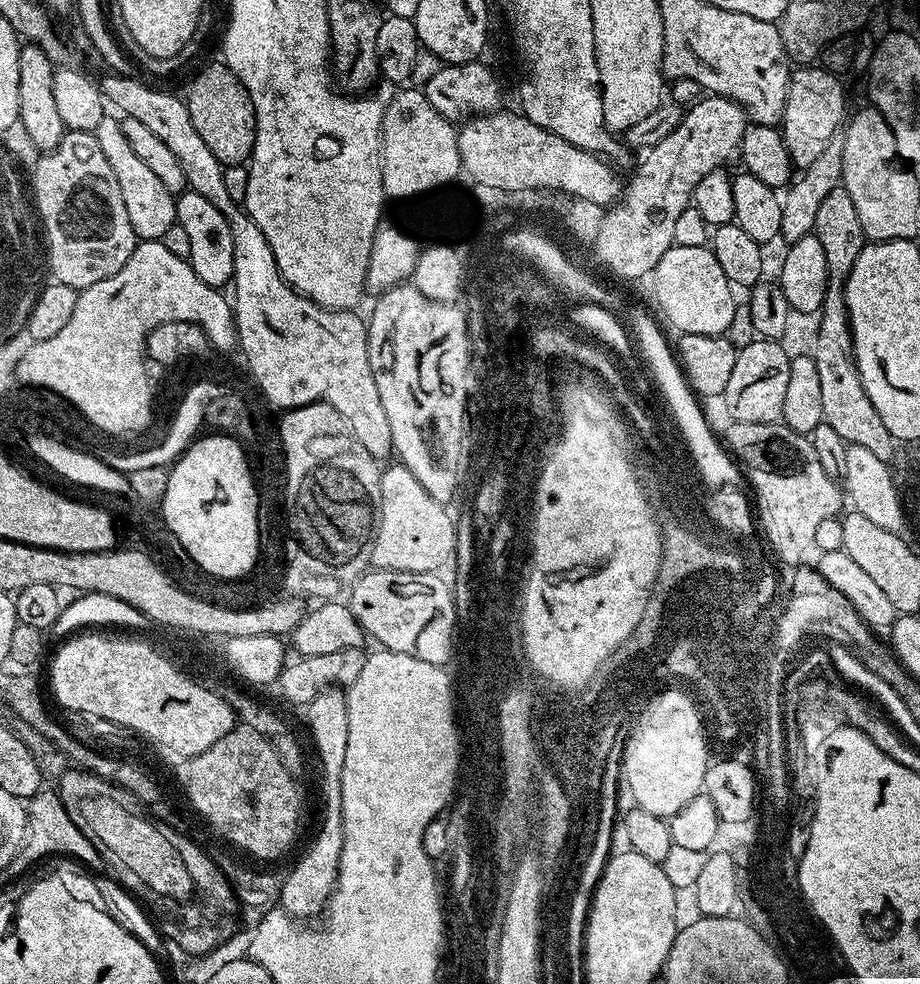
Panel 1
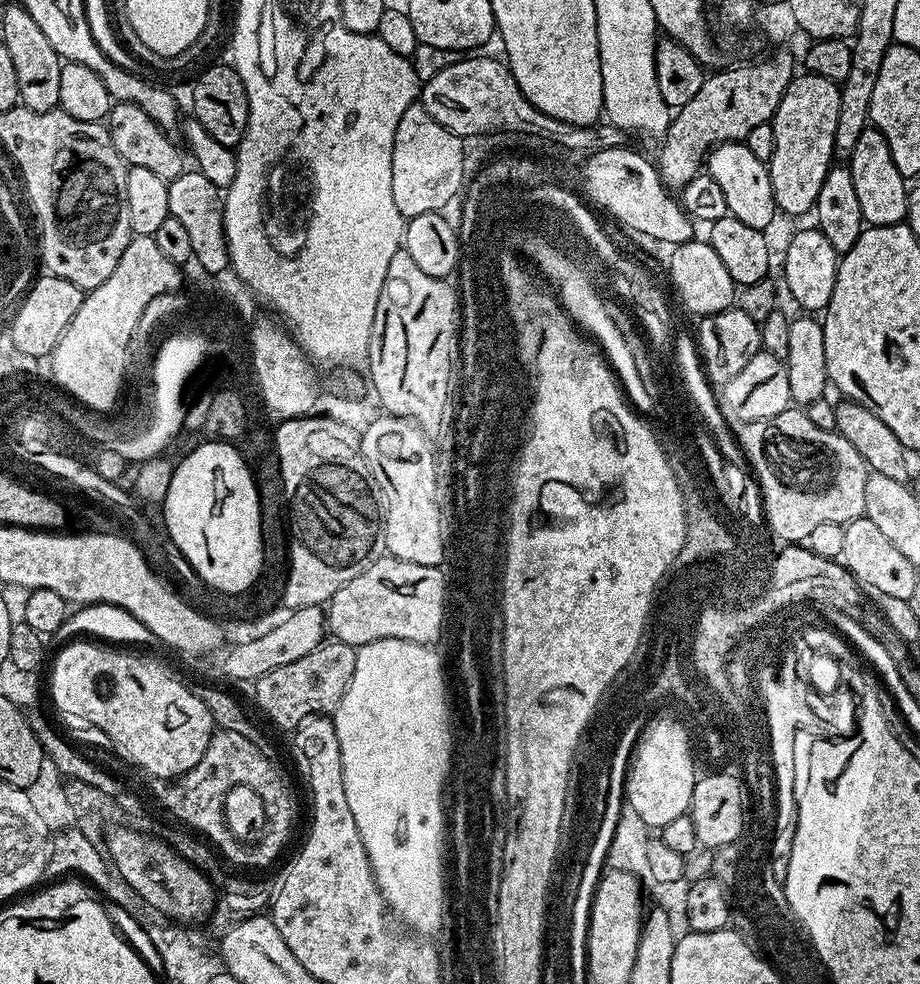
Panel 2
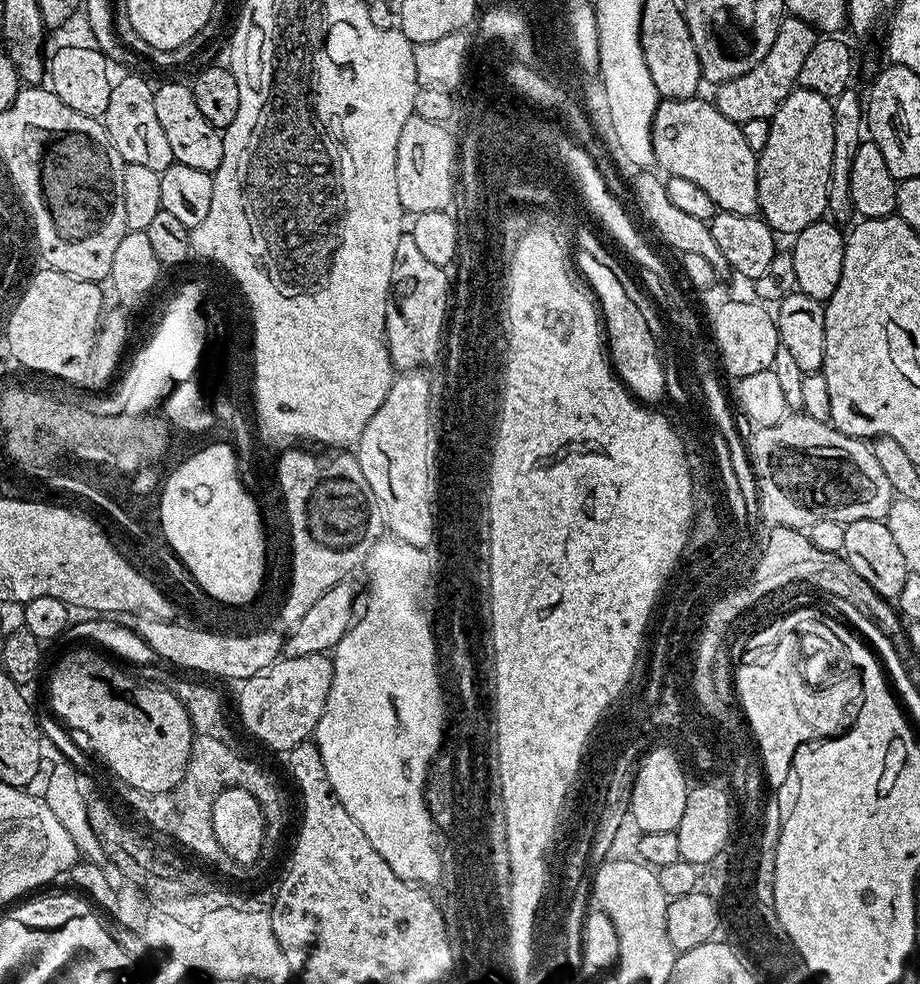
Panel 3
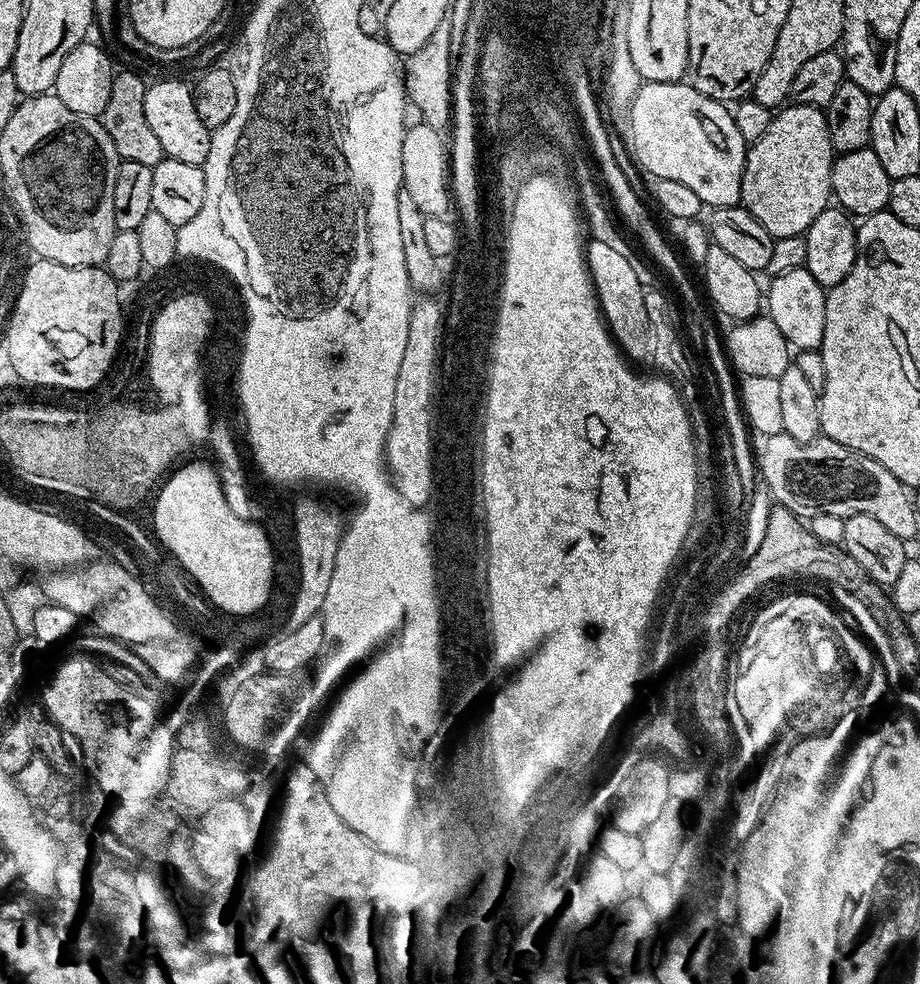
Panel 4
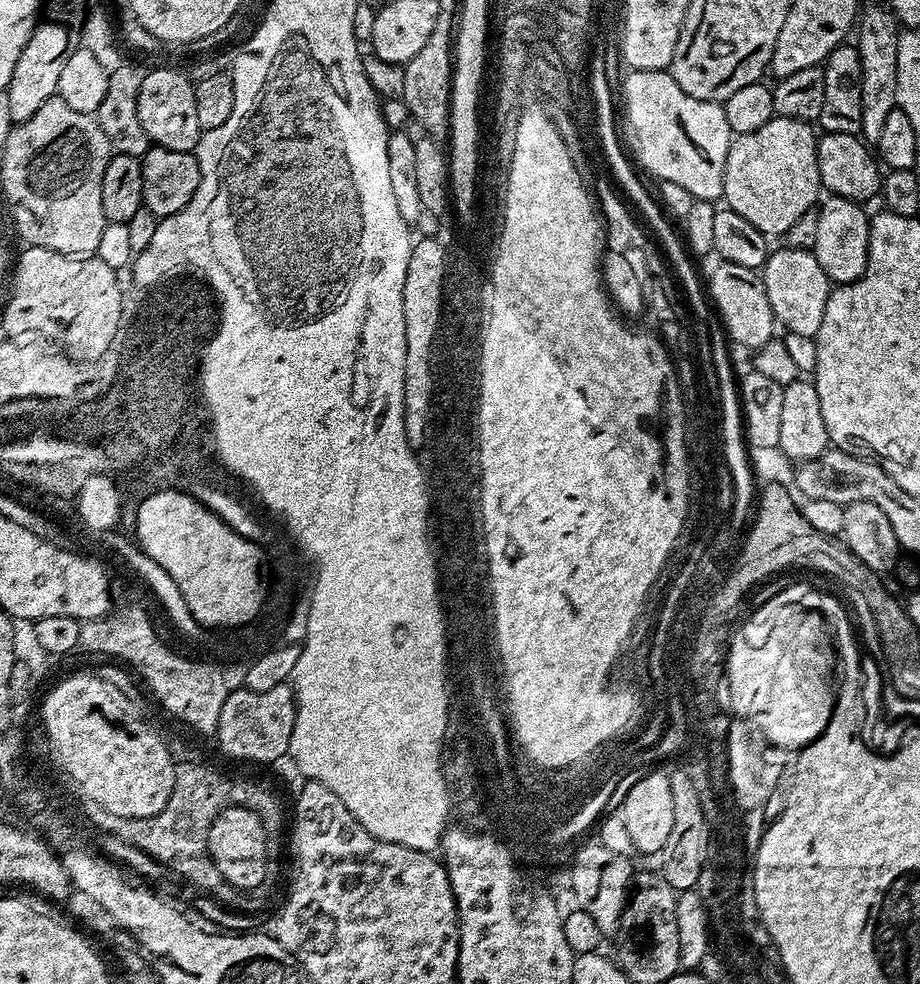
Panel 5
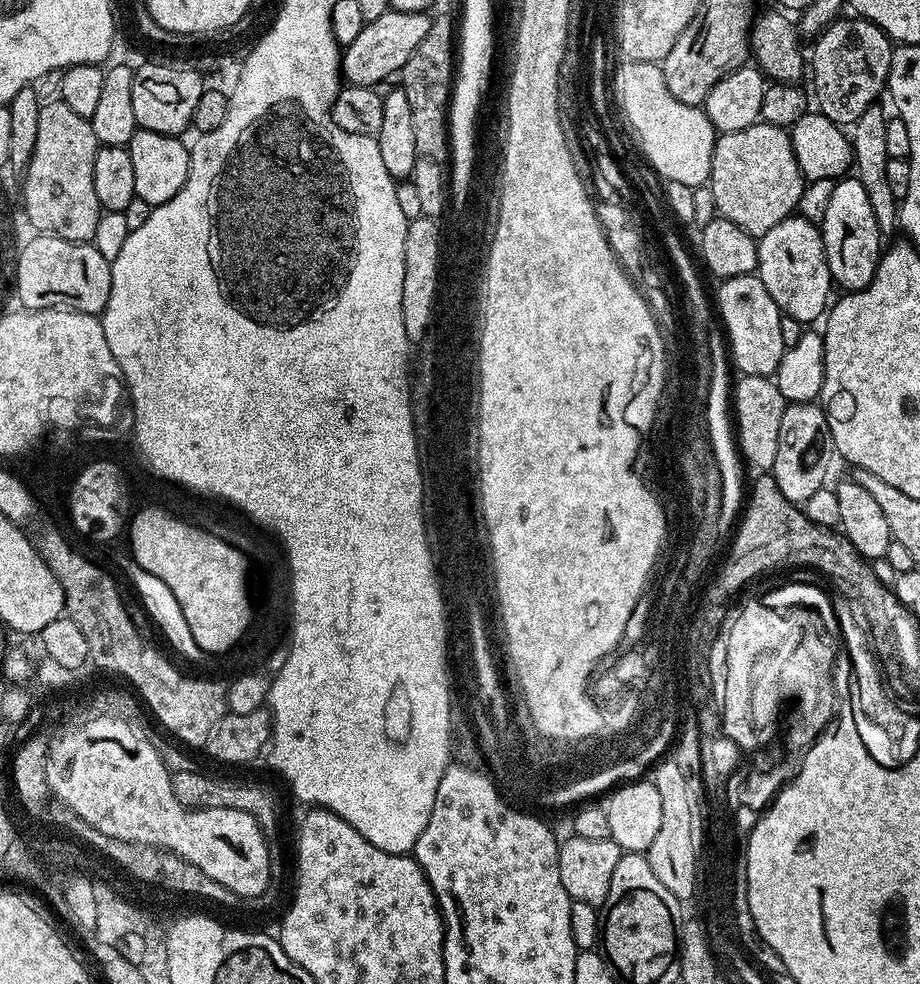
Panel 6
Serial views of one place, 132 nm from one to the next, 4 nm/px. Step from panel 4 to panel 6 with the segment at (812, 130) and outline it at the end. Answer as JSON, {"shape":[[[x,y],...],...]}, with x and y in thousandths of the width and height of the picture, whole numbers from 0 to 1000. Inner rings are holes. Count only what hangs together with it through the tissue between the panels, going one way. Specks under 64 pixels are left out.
{"shape":[[[823,124],[811,132],[779,137],[772,188],[779,216],[825,242],[866,214],[876,184],[863,161],[860,137],[840,126]]]}

